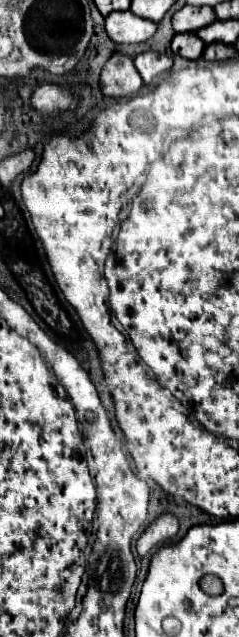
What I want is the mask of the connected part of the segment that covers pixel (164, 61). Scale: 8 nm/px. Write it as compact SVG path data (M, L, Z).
M143 52L133 62L145 84L151 84L159 74L171 70L171 64L173 64L173 60L169 56L155 54L155 52Z

